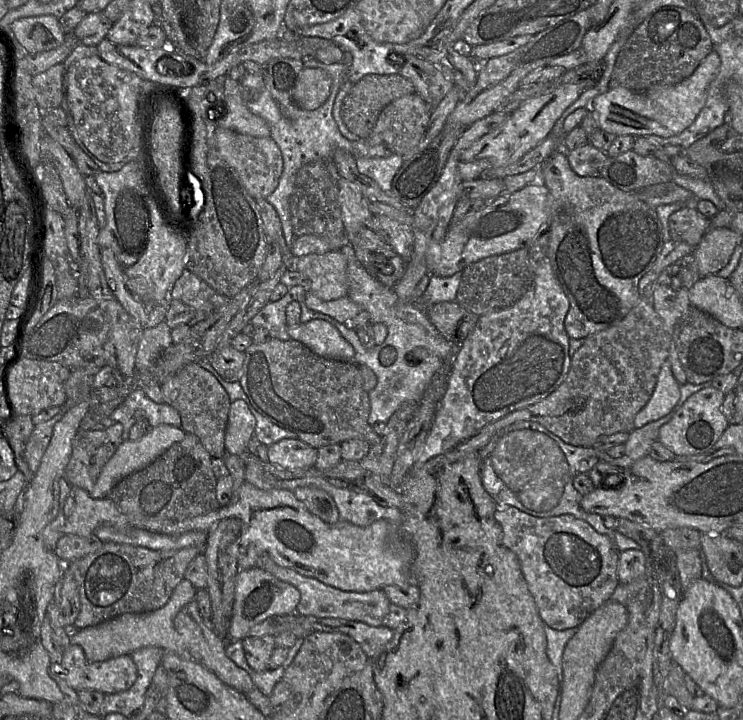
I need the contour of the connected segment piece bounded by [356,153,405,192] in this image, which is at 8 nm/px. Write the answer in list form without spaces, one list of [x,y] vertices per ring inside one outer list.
[[[395,153],[386,157],[357,158],[357,169],[363,175],[373,179],[386,192],[392,188],[392,182],[405,159]]]

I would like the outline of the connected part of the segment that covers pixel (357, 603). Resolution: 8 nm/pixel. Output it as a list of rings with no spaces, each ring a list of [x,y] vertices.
[[[268,554],[258,557],[254,567],[267,571],[279,580],[289,583],[299,590],[300,601],[296,607],[296,613],[299,615],[319,618],[341,618],[379,627],[383,626],[383,619],[389,612],[391,602],[382,590],[368,592],[342,591],[315,578],[304,576],[293,569],[279,566]]]

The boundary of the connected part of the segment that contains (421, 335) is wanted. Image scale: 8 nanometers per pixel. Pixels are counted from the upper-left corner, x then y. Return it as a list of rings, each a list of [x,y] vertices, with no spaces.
[[[353,254],[348,255],[347,264],[347,276],[349,283],[348,296],[353,302],[358,304],[362,310],[366,310],[371,315],[371,322],[377,324],[382,323],[387,327],[387,337],[381,345],[376,345],[373,348],[365,348],[357,335],[356,329],[348,328],[345,323],[340,323],[331,316],[322,312],[312,310],[307,307],[305,299],[308,292],[306,285],[296,284],[288,289],[285,296],[277,301],[269,301],[250,321],[253,329],[257,327],[264,327],[268,330],[269,334],[273,338],[277,338],[282,341],[290,340],[288,335],[288,324],[286,321],[286,310],[290,303],[298,302],[301,308],[300,323],[306,323],[313,319],[322,319],[333,326],[335,326],[341,335],[353,346],[355,355],[353,362],[358,366],[367,366],[373,370],[377,376],[377,385],[372,389],[369,394],[370,400],[370,415],[368,423],[373,427],[376,423],[387,423],[392,414],[400,407],[404,402],[417,402],[419,404],[422,396],[433,380],[433,378],[440,372],[449,369],[450,372],[452,360],[456,354],[455,343],[452,340],[445,338],[435,328],[435,326],[428,319],[425,310],[417,303],[402,303],[398,300],[393,288],[387,287],[375,279],[370,272],[365,268],[361,261]]]

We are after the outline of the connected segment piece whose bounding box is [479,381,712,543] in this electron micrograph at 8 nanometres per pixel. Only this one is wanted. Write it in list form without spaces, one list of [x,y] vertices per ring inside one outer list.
[[[712,381],[701,384],[688,382],[680,385],[680,398],[673,409],[664,417],[649,422],[629,433],[624,443],[625,452],[620,458],[611,458],[606,452],[592,447],[572,446],[533,421],[516,422],[498,431],[489,443],[479,451],[482,460],[481,478],[484,489],[494,499],[498,507],[515,507],[529,515],[548,518],[572,515],[586,521],[598,533],[608,536],[614,543],[614,532],[603,524],[603,517],[585,512],[580,507],[581,495],[573,486],[581,460],[596,457],[613,466],[625,469],[638,459],[649,456],[653,442],[658,441],[659,428],[667,423],[693,393],[712,386]]]

